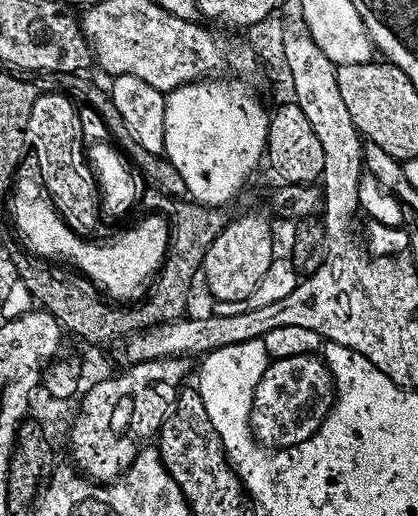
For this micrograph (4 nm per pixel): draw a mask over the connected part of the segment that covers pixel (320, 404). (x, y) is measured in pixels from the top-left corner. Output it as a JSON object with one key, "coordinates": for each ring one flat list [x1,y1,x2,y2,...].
{"coordinates":[[311,352,294,354,293,357,273,359,268,369,260,372,252,399,252,413,248,423,252,425,252,435,269,450,289,448,298,442,306,442,322,427,325,427,328,414,338,395,336,384,332,381,332,372,319,360,319,355]]}

